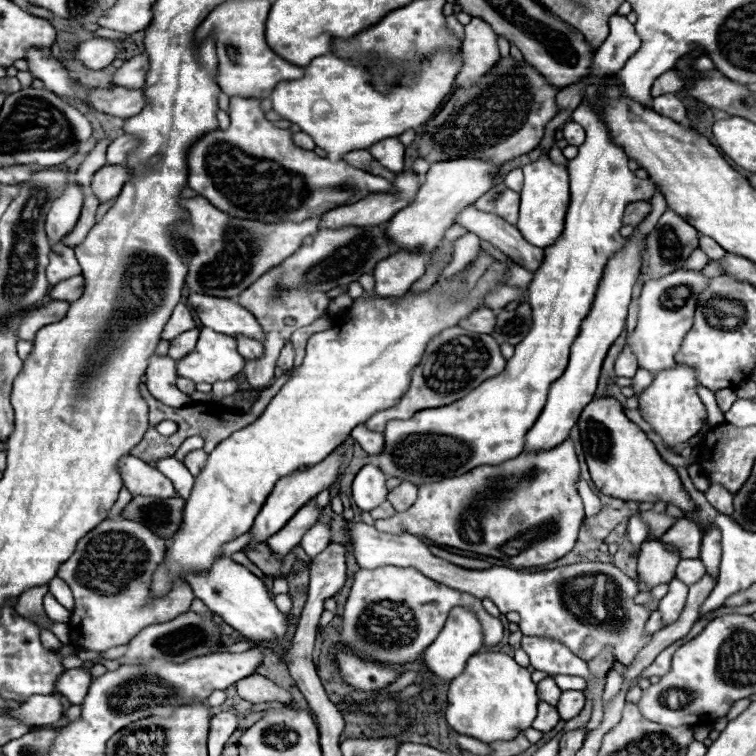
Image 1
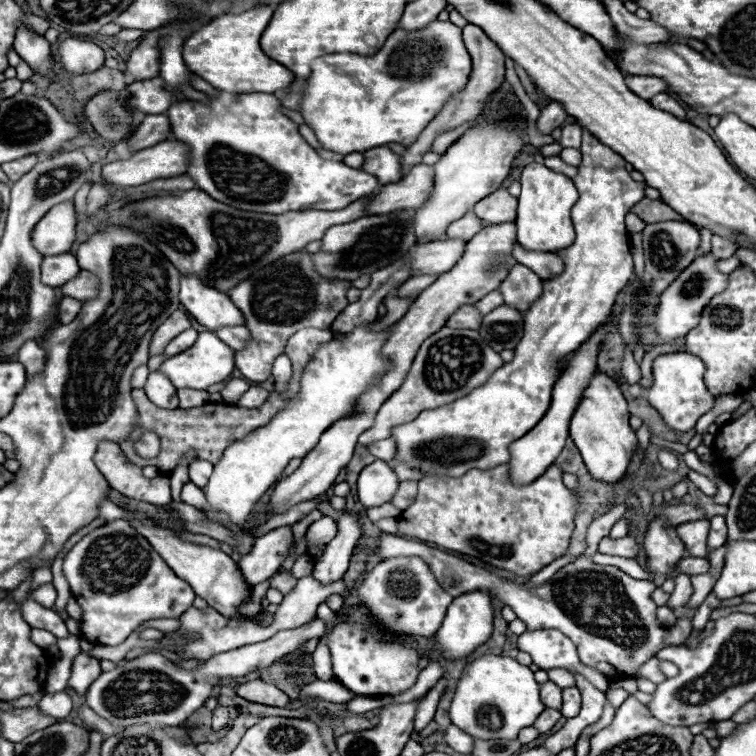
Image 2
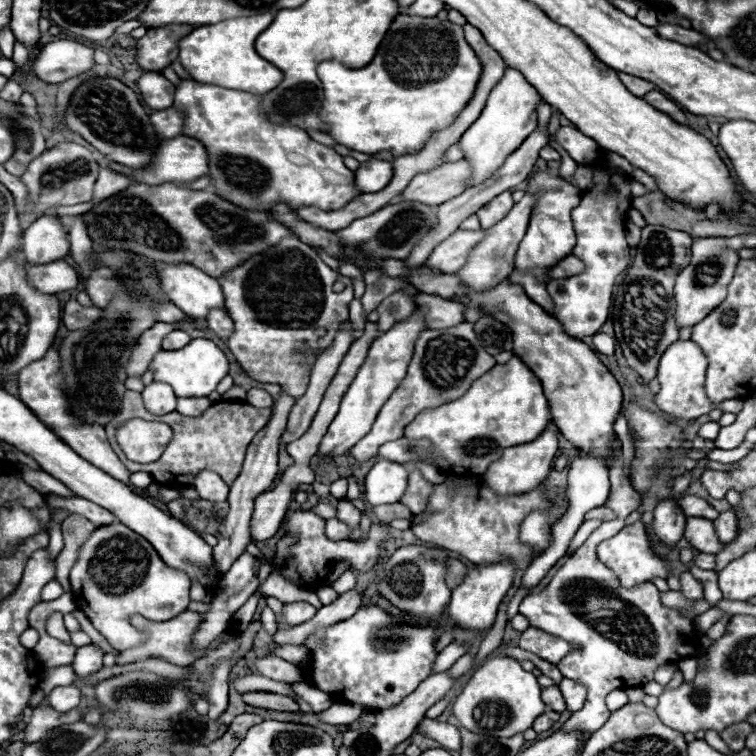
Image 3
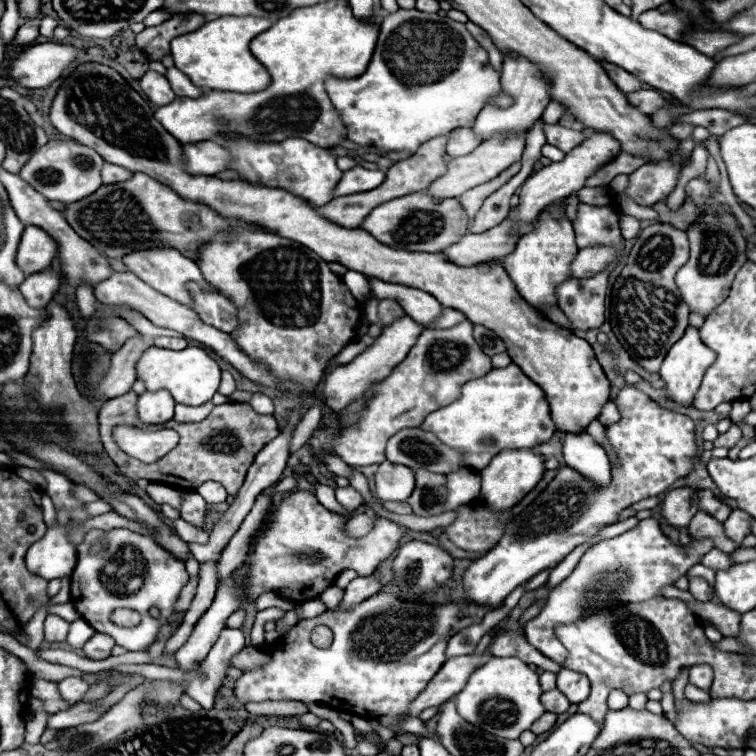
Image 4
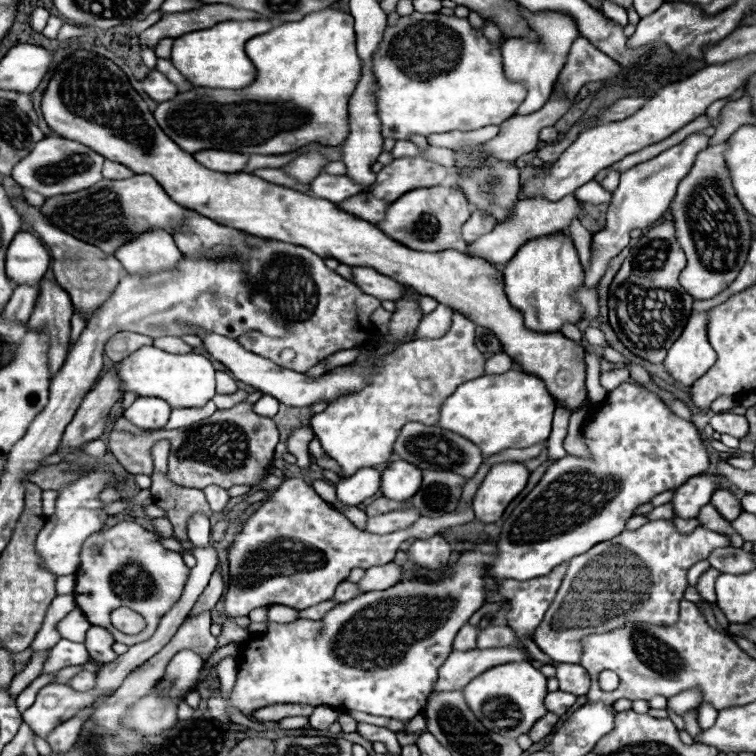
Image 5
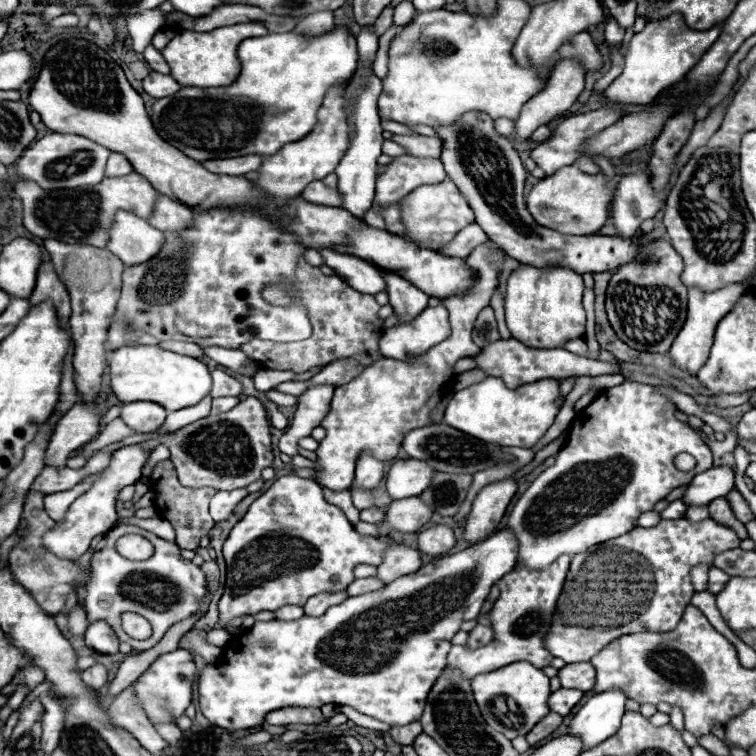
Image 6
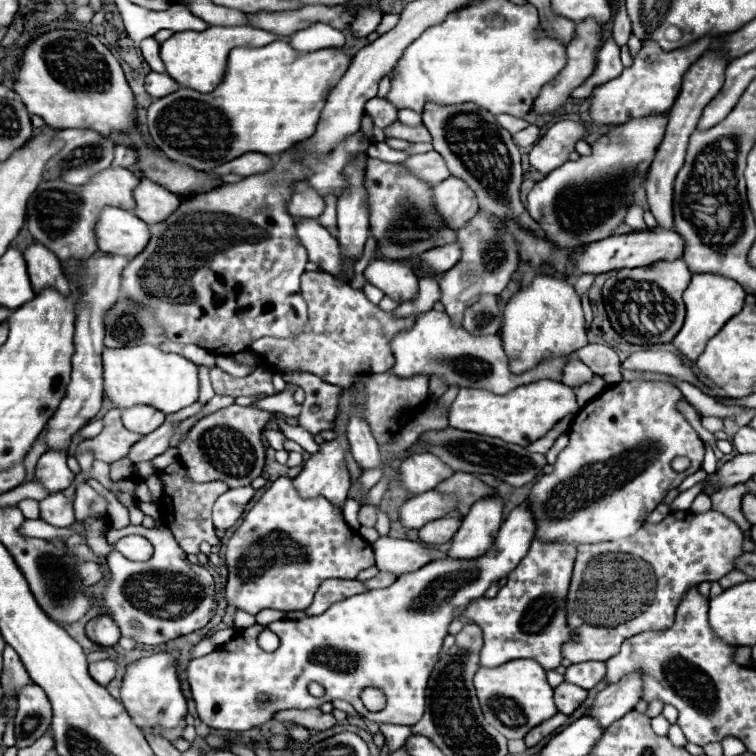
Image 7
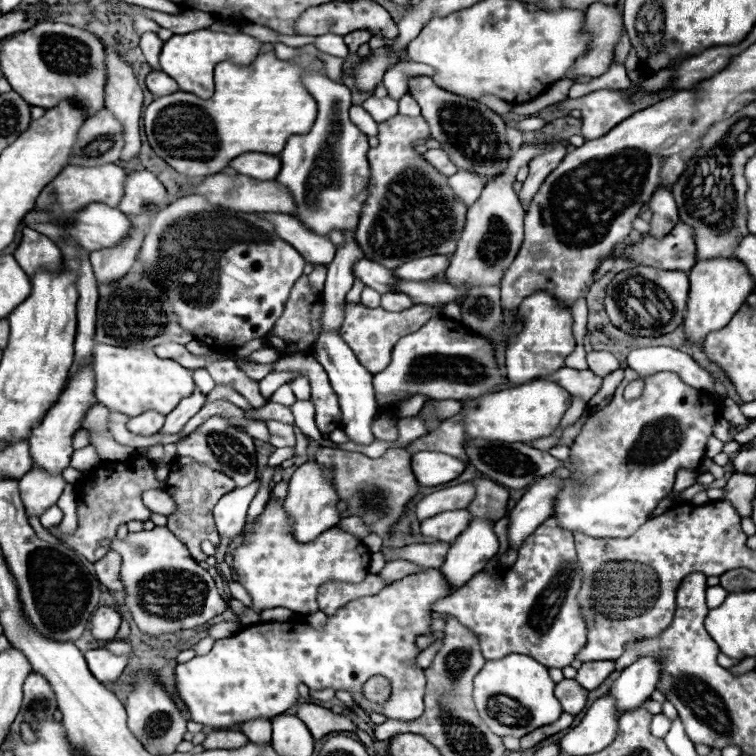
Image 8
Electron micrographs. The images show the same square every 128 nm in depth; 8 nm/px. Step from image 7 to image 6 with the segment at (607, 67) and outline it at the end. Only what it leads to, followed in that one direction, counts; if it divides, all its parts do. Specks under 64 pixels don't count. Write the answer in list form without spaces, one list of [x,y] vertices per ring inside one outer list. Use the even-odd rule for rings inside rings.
[[[608,18],[608,22],[606,22],[606,44],[608,44],[608,50],[612,52],[614,46],[618,46],[622,42],[622,38],[624,38],[624,30],[616,24],[614,18]]]

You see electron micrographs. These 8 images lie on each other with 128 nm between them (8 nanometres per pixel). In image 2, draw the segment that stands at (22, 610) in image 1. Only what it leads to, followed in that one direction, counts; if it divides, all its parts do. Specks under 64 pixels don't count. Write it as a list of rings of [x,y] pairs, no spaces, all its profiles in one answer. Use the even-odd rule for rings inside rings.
[[[42,564],[42,568],[38,568],[38,570],[34,572],[34,584],[32,584],[30,592],[32,592],[32,590],[36,590],[38,586],[46,584],[46,582],[52,582],[52,572],[50,572],[50,564]]]

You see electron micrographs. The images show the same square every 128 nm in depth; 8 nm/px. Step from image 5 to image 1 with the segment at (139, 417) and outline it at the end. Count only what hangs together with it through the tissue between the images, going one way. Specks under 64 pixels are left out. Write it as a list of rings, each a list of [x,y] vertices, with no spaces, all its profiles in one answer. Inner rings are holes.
[[[152,356],[146,370],[146,388],[148,392],[168,406],[184,406],[190,398],[176,388],[176,360],[164,356]]]

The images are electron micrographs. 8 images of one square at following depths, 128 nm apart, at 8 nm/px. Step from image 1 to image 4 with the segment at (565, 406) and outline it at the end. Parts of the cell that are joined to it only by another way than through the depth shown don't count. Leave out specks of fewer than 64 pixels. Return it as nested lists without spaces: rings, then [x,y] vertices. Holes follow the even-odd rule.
[[[504,450],[498,456],[494,456],[490,466],[486,466],[480,474],[482,474],[482,490],[478,502],[498,512],[518,504],[538,484],[538,480],[544,474],[544,458],[534,450]]]

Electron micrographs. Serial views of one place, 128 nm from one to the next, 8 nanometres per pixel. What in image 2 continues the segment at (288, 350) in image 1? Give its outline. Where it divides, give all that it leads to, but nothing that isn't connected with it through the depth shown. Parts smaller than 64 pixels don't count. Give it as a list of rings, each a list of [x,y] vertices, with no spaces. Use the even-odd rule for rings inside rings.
[[[282,354],[282,356],[276,358],[274,368],[272,368],[272,376],[274,376],[274,380],[276,380],[274,390],[284,396],[284,392],[288,390],[288,380],[290,380],[290,376],[292,376],[292,364],[290,364],[290,360],[288,360],[286,354]]]

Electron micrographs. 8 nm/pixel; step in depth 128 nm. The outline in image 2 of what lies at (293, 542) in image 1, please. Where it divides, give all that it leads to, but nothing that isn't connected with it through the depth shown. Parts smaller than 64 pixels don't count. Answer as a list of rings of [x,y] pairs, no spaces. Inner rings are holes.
[[[282,526],[270,530],[262,538],[256,538],[254,548],[238,562],[238,568],[242,570],[242,576],[248,578],[248,584],[256,586],[278,572],[290,552],[292,540],[292,526]]]

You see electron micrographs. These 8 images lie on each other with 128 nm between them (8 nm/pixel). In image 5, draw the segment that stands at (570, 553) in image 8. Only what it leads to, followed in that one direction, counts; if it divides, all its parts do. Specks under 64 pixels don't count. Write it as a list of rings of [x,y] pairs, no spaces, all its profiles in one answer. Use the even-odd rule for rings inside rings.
[[[560,564],[550,574],[540,576],[540,578],[534,578],[534,580],[526,580],[526,582],[516,582],[516,580],[496,582],[498,594],[508,602],[508,614],[506,614],[508,626],[516,632],[516,638],[518,640],[532,638],[532,632],[538,628],[540,620],[544,618],[546,610],[550,608],[550,604],[552,604],[552,600],[554,600],[554,596],[556,596],[560,584],[562,584],[562,578],[566,574],[566,568],[568,568],[568,564]],[[508,646],[508,648],[474,648],[468,652],[452,650],[446,662],[440,666],[438,682],[434,692],[446,690],[462,690],[472,678],[486,672],[486,668],[494,668],[496,664],[508,662],[530,662],[528,650],[524,646]]]

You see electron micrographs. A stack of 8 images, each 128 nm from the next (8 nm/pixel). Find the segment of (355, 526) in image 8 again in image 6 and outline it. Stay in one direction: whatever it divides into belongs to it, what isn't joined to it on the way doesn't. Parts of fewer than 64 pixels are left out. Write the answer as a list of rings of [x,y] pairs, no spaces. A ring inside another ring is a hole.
[[[368,508],[368,510],[362,510],[360,512],[360,520],[362,522],[370,522],[370,524],[376,524],[384,518],[384,510],[382,508]]]

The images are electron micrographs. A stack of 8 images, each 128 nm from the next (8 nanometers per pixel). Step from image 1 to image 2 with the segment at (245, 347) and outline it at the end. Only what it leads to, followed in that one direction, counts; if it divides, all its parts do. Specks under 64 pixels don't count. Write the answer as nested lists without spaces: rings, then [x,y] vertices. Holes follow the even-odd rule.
[[[224,326],[224,328],[218,328],[218,330],[214,330],[218,336],[220,336],[220,340],[224,340],[232,350],[240,350],[240,348],[244,348],[244,344],[250,340],[250,336],[248,336],[248,328],[244,328],[244,326]]]

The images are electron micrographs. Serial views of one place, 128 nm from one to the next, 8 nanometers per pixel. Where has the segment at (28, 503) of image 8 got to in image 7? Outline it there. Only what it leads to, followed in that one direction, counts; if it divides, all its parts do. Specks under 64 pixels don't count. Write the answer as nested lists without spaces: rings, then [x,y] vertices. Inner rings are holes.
[[[54,450],[42,454],[36,464],[34,478],[30,482],[38,482],[46,488],[48,494],[56,494],[66,490],[74,482],[74,474],[66,466],[68,450]]]

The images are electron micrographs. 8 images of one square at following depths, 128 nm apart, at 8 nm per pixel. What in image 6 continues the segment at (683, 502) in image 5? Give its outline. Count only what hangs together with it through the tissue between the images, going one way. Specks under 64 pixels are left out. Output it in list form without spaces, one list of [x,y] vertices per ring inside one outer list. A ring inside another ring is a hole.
[[[718,466],[698,474],[682,500],[688,506],[702,506],[710,504],[714,498],[726,496],[730,490],[734,490],[734,470],[730,466]]]

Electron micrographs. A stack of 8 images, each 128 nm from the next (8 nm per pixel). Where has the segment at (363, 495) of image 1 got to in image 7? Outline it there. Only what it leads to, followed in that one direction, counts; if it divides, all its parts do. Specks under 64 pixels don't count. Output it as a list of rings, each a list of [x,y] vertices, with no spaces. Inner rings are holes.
[[[424,452],[424,454],[414,454],[408,460],[404,460],[400,464],[398,476],[404,490],[412,494],[422,494],[422,492],[434,490],[436,484],[452,476],[452,472],[456,470],[448,468],[448,464],[444,464],[438,456]]]

